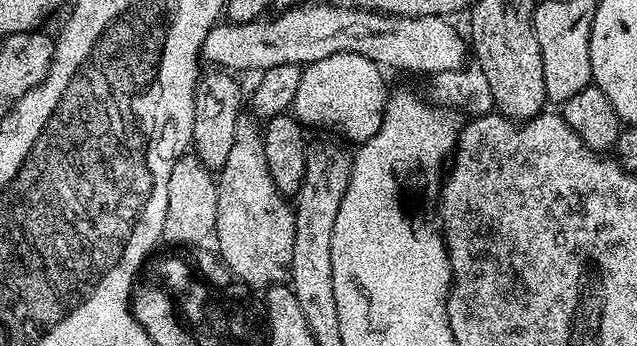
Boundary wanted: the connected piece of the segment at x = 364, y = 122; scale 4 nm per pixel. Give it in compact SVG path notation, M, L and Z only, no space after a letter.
M354 52L331 54L331 58L306 64L299 78L299 91L295 93L292 115L310 129L326 128L329 131L326 133L346 136L356 142L370 140L381 129L385 113L387 91L384 75L386 73L381 65Z

